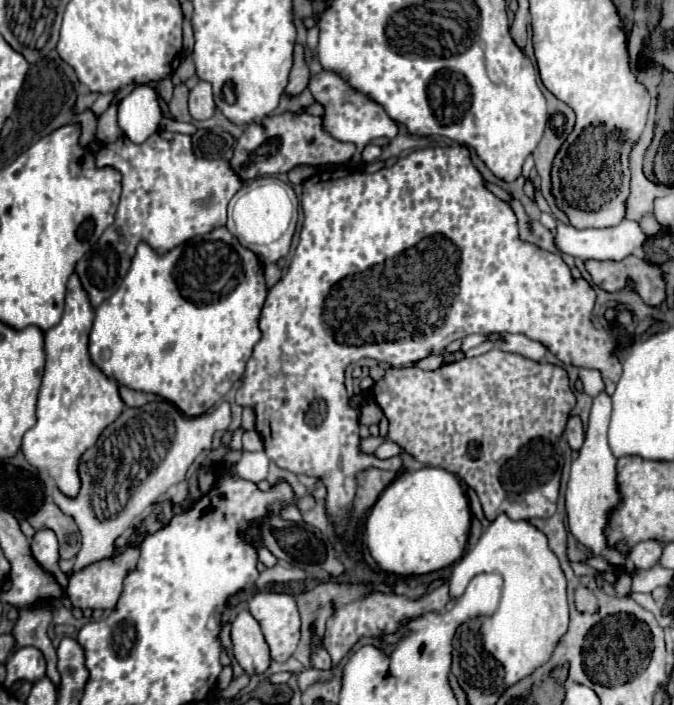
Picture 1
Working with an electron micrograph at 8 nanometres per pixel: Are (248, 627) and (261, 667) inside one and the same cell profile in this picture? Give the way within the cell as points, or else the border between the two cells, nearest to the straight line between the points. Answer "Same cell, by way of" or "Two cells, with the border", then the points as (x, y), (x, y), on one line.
Same cell, by way of (255, 648)

